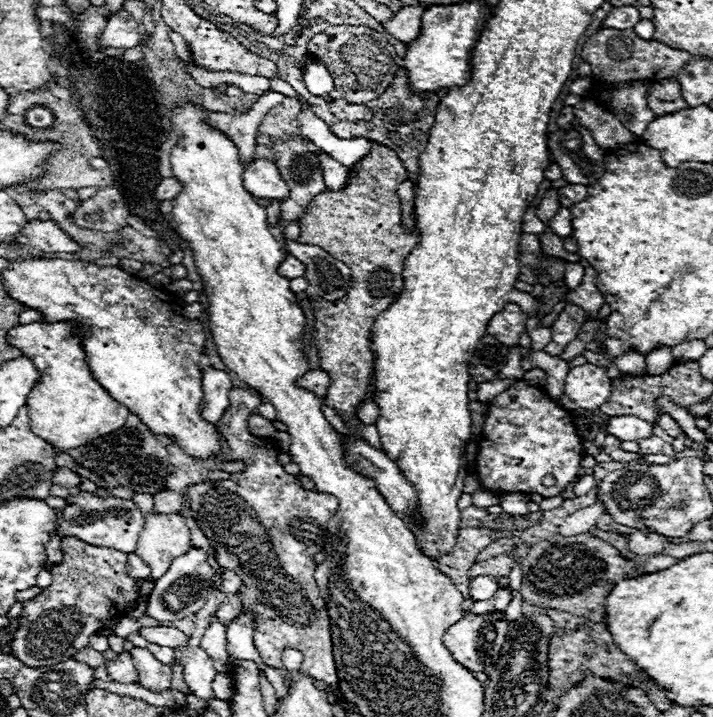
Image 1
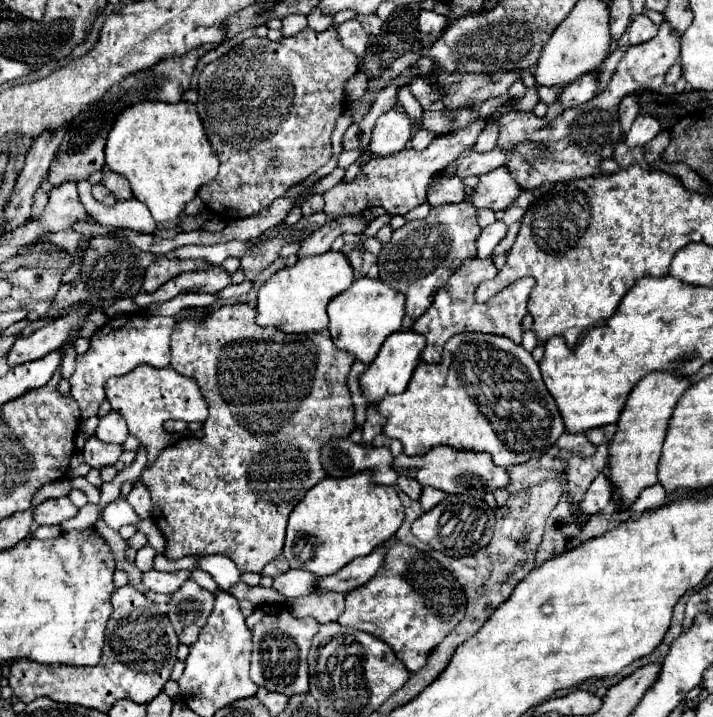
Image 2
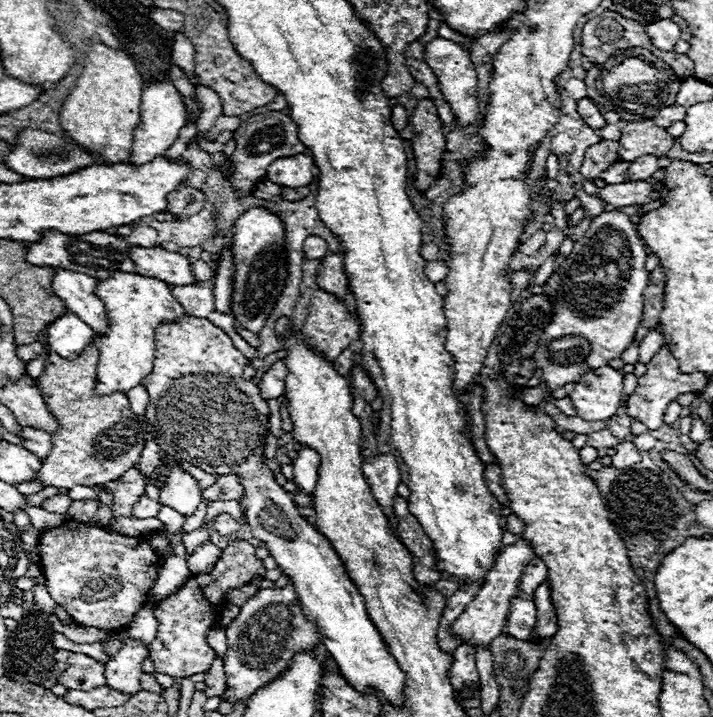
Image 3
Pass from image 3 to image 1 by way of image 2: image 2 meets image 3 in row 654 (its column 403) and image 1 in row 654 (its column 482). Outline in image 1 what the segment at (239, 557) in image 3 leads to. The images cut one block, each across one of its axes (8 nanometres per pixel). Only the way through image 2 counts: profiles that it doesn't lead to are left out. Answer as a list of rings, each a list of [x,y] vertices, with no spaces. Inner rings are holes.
[[[122,652],[114,660],[108,660],[106,672],[114,682],[120,682],[120,684],[130,684],[130,682],[138,680],[136,666],[134,666],[134,662],[132,662],[128,652]]]

